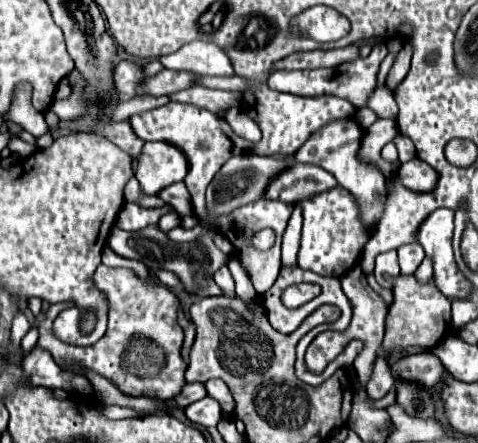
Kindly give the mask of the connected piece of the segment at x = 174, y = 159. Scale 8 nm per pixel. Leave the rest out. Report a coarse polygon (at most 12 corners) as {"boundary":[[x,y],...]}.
{"boundary":[[145,143],[135,177],[145,195],[183,181],[187,159],[169,143]]}

